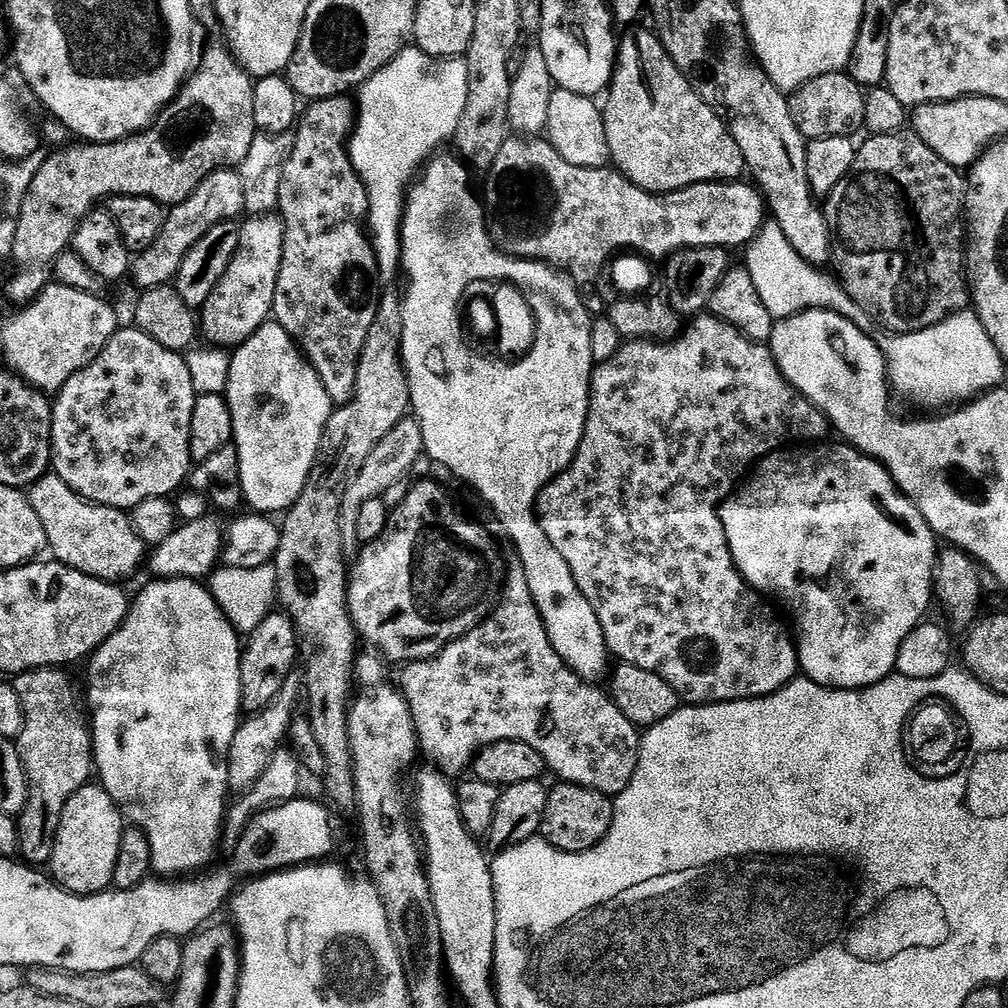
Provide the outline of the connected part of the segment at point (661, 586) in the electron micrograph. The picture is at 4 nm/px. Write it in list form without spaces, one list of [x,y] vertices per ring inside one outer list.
[[[711,314],[697,315],[689,324],[692,325],[688,329],[685,327],[675,338],[663,342],[628,340],[621,343],[618,354],[593,367],[582,442],[571,466],[541,490],[540,499],[536,501],[536,515],[554,550],[566,558],[566,566],[570,566],[570,574],[574,582],[578,582],[578,590],[582,590],[586,602],[594,606],[594,614],[598,614],[598,622],[602,626],[604,642],[617,661],[658,674],[685,705],[729,704],[735,700],[757,700],[769,696],[797,679],[798,648],[793,637],[791,640],[787,630],[776,621],[775,614],[763,604],[765,601],[761,593],[751,587],[736,569],[732,551],[726,542],[726,530],[720,521],[720,506],[757,462],[772,452],[781,451],[787,445],[784,444],[787,440],[793,440],[796,446],[805,442],[824,442],[830,433],[830,425],[820,409],[815,408],[809,400],[798,398],[788,379],[781,374],[767,343],[748,339],[737,328]]]

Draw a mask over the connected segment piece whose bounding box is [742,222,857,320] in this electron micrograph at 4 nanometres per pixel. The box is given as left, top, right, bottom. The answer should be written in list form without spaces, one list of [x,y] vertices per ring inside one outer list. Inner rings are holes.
[[[766,222],[762,225],[760,232],[747,244],[744,254],[742,264],[748,269],[750,282],[754,282],[766,310],[770,310],[770,314],[776,320],[796,316],[799,312],[808,311],[809,308],[826,308],[841,314],[852,314],[857,311],[855,302],[840,287],[839,279],[831,275],[828,277],[824,270],[808,262],[802,254],[798,254],[798,250],[790,246],[790,238],[782,234],[782,226],[775,222]]]

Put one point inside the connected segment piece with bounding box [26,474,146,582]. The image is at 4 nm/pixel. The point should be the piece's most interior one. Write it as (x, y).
(102, 542)

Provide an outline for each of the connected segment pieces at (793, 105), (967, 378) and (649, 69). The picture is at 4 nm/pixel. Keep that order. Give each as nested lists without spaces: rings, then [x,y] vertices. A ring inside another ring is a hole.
[[[847,71],[822,74],[806,82],[788,96],[790,114],[804,136],[805,141],[838,138],[839,136],[855,137],[856,131],[864,128],[866,118],[866,92]]]
[[[975,311],[956,312],[950,318],[917,332],[901,332],[887,337],[882,351],[888,365],[888,378],[893,389],[913,396],[928,408],[959,405],[1005,383],[1006,361],[994,346]],[[959,400],[964,400],[960,401]]]
[[[655,31],[640,32],[632,44],[619,49],[618,72],[628,76],[620,88],[607,89],[608,101],[603,101],[606,142],[610,146],[610,160],[616,171],[631,184],[642,190],[663,194],[677,192],[695,184],[715,184],[717,182],[736,182],[745,175],[742,150],[734,142],[732,132],[711,106],[696,93],[692,82],[687,80],[681,68],[672,61],[672,55],[664,49],[664,42]]]

